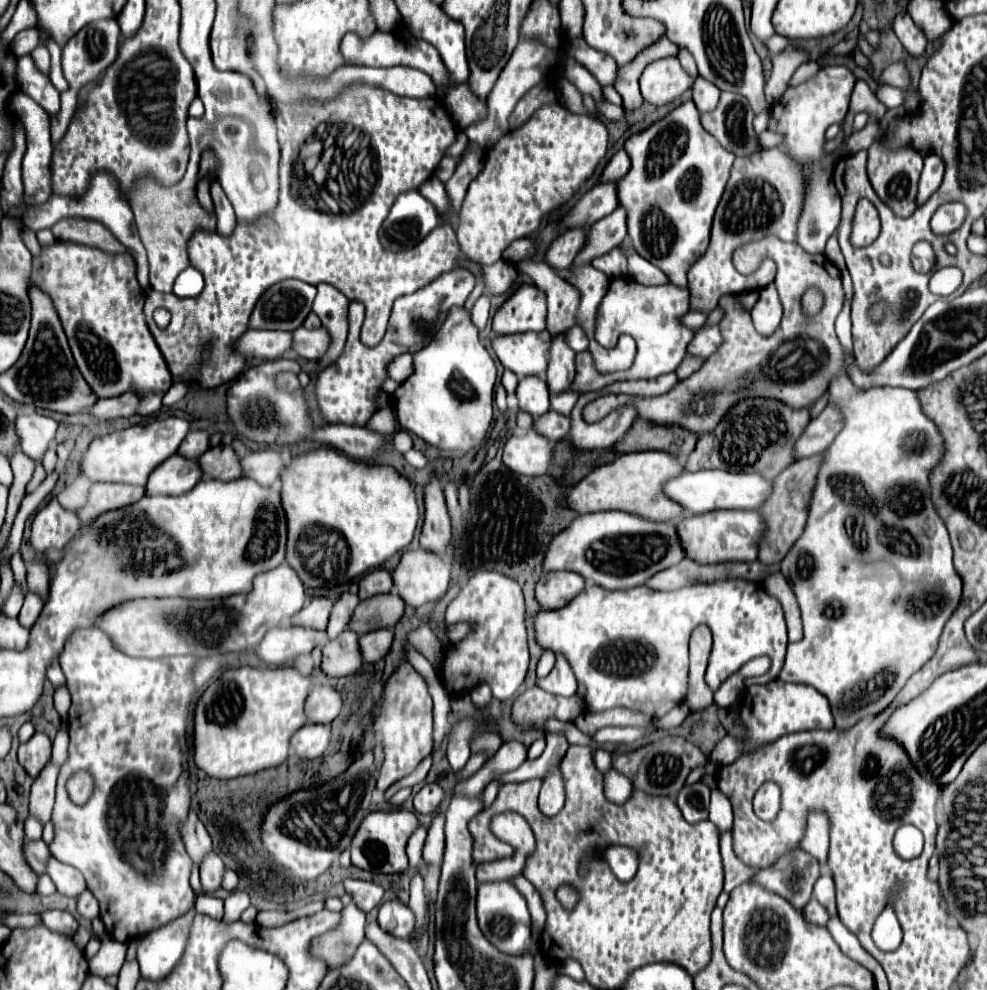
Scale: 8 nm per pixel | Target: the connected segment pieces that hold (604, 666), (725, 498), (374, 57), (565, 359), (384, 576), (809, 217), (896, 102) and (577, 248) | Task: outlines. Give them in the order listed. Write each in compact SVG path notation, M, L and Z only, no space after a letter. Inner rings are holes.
M722 579L714 583L696 583L676 591L654 591L646 585L626 591L606 591L604 587L588 585L566 607L540 611L534 619L538 645L550 651L560 651L570 661L578 683L584 687L586 713L626 707L652 719L662 719L670 709L682 705L688 695L688 639L698 625L708 625L714 635L714 647L706 671L706 683L712 691L716 691L744 663L760 655L768 655L772 665L762 677L746 679L746 685L766 685L778 677L788 643L784 611L780 601L768 595L764 585L758 581Z
M704 469L696 473L684 473L666 483L666 495L684 505L690 515L708 513L714 509L758 509L770 497L774 481L758 473L730 473L720 469Z
M376 31L372 37L362 41L358 35L350 33L342 39L342 55L346 59L350 59L350 63L360 63L360 65L366 65L366 67L396 67L396 65L414 67L414 69L420 69L420 71L428 73L434 79L434 83L438 83L438 85L446 83L446 69L442 65L442 59L440 59L438 51L430 43L420 41L420 39L404 41L404 39L398 39L394 33Z
M556 335L552 339L550 363L548 363L548 371L546 371L546 385L548 385L550 393L558 395L572 387L574 375L576 375L574 359L576 359L576 353L564 343L562 335Z
M374 569L360 579L360 599L368 599L372 595L390 593L392 591L392 575L386 569Z
M810 167L808 177L810 177L810 187L806 191L802 219L798 221L798 245L808 253L824 253L826 241L840 225L840 197L832 183L832 177L826 171L820 171L818 167Z
M884 85L884 87L880 87L878 93L876 93L876 97L878 97L888 109L900 107L900 105L904 105L904 101L906 101L904 91L898 89L898 87L892 87L892 85Z
M572 227L572 229L566 229L548 249L546 253L546 263L550 267L556 267L556 269L568 269L576 255L584 249L586 245L586 229L584 227Z

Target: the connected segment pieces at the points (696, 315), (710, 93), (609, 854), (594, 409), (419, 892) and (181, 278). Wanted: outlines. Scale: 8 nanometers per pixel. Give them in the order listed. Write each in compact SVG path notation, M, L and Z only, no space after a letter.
M690 311L690 313L686 313L686 317L682 319L682 323L684 323L686 327L700 329L700 327L704 327L706 319L708 319L708 313L704 313L704 311Z
M698 77L692 85L692 93L694 93L694 103L698 107L700 113L710 113L716 109L718 101L720 101L720 91L708 83L706 79L702 81L702 77Z
M610 845L604 851L604 861L620 881L630 881L638 869L638 853L624 845Z
M606 395L606 397L600 397L596 401L592 401L586 409L584 409L584 419L588 423L594 423L594 421L600 421L602 417L606 417L612 409L616 407L622 407L628 403L628 397L626 395Z
M416 873L410 881L410 901L408 901L410 909L414 911L416 915L416 929L414 929L414 935L418 935L422 923L424 923L424 913L426 913L426 897L424 897L424 881L422 881L422 875Z
M190 265L176 277L173 293L181 298L196 297L202 289L204 289L204 277Z

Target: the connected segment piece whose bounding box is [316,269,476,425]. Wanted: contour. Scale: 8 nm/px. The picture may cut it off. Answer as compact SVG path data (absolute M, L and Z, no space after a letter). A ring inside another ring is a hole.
M454 269L446 275L440 275L434 283L422 287L416 293L404 295L394 301L392 315L388 321L388 329L384 339L376 347L366 347L360 341L360 329L364 323L364 307L358 301L350 301L348 309L348 339L342 355L326 367L316 381L316 401L320 415L326 423L348 423L348 425L366 425L370 417L378 411L378 399L382 391L382 383L388 379L388 363L400 353L416 353L422 347L430 345L434 339L434 331L438 331L452 307L462 307L468 295L474 289L474 277L470 271Z

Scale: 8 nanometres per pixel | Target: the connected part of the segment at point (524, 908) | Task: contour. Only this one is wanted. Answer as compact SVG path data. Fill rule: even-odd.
M510 881L498 883L482 883L478 887L478 923L484 937L508 955L524 953L530 947L530 911L522 893Z

